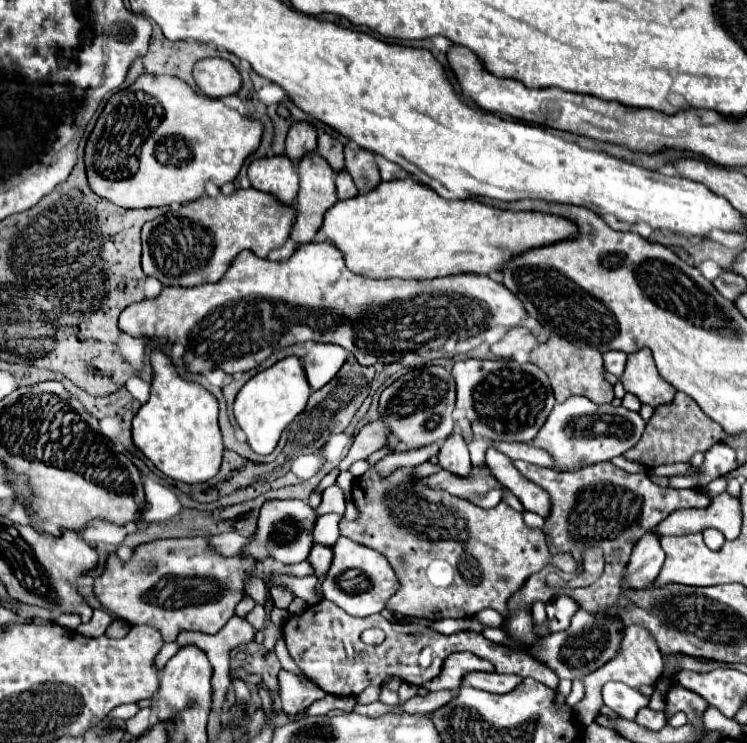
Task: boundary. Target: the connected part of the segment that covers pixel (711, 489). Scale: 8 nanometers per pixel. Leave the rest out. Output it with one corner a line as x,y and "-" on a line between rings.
719,478
719,480
709,482
709,484
707,484
703,490
709,494
709,498
715,498
717,494
725,492
725,488
727,488
727,480
725,480
725,478

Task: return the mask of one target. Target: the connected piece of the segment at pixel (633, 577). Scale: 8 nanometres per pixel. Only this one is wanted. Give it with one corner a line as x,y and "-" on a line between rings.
647,532
633,548
629,564
625,566
625,588
643,590
649,588
661,572
661,564
665,560
665,552
661,550
659,538

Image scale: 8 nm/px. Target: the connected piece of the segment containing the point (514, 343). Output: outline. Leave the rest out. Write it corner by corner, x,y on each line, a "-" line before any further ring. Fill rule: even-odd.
517,326
517,328
511,328
509,334
491,346
493,354
497,354
499,358
511,358
517,350
525,350
525,352
531,352
533,348
537,346
537,338
523,326

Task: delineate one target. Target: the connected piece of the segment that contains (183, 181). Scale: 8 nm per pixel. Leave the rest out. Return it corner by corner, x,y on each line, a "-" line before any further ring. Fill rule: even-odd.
143,74
133,86
111,96
87,140
85,164
89,186
95,194
121,208
159,208
193,202
205,194
207,182
219,188
235,182
245,158
259,148
261,136
263,124
259,120
241,116
225,106
223,100
199,94
175,76

